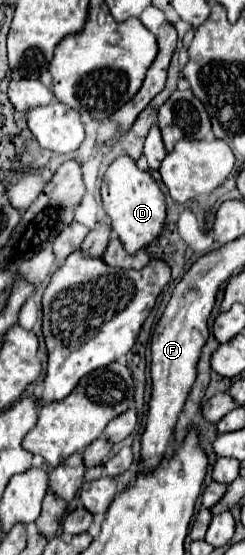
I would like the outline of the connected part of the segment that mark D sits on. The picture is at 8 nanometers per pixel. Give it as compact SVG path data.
M118 156L110 164L102 184L102 204L104 212L112 222L112 230L118 234L128 254L136 254L138 250L148 248L164 228L166 222L164 194L156 180L152 178L152 174L138 170L136 162L128 156Z

